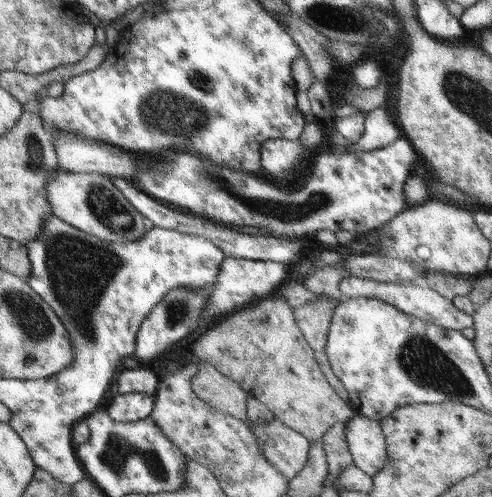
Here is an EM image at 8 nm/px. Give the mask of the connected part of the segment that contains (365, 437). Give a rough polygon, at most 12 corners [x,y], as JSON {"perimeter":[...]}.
{"perimeter":[[355,412],[345,425],[354,465],[374,478],[388,460],[382,424]]}

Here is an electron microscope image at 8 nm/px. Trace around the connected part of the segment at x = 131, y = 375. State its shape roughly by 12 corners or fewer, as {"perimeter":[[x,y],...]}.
{"perimeter":[[140,364],[122,369],[116,377],[120,395],[154,397],[158,376]]}

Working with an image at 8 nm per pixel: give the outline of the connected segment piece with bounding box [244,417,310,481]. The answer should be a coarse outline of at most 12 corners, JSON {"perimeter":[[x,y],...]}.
{"perimeter":[[274,417],[244,420],[264,458],[291,481],[310,442]]}

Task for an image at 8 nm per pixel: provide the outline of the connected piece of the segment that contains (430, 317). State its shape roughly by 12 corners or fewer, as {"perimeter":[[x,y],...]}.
{"perimeter":[[354,275],[338,286],[340,301],[377,298],[417,319],[458,332],[470,315],[430,287]]}

